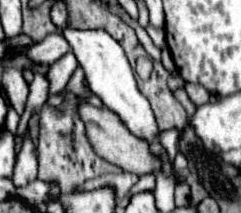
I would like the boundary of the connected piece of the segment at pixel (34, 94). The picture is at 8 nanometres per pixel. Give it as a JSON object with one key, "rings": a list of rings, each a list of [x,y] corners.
{"rings":[[[35,74],[35,80],[29,84],[29,100],[27,100],[27,106],[25,106],[25,114],[21,116],[21,122],[19,122],[19,136],[23,136],[23,132],[27,130],[27,120],[29,120],[31,112],[39,110],[47,98],[49,98],[47,76]]]}

